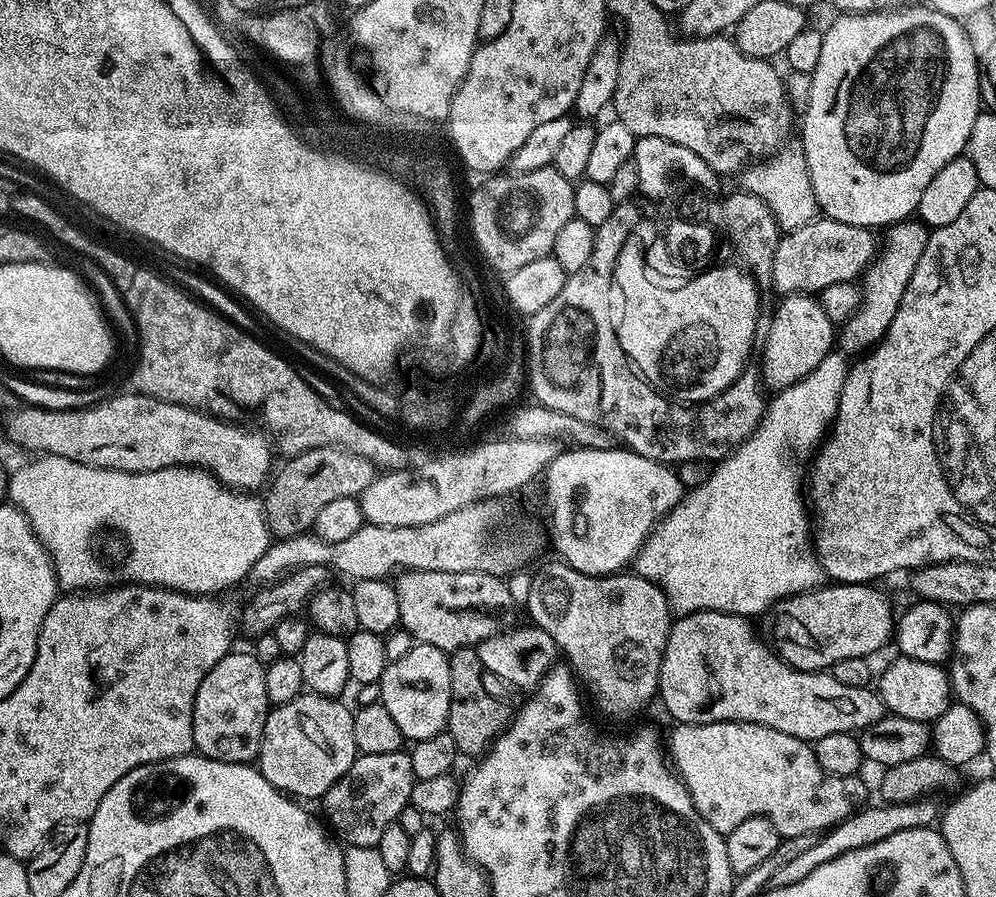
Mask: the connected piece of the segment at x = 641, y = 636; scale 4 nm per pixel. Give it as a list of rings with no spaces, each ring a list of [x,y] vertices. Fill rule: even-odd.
[[[555,559],[542,565],[528,584],[527,619],[550,634],[555,647],[560,652],[564,651],[563,659],[569,669],[583,683],[584,680],[588,683],[589,690],[596,695],[597,702],[606,711],[613,712],[616,716],[638,711],[643,704],[654,700],[660,687],[660,667],[674,623],[667,597],[654,582],[631,571],[588,575],[577,568],[571,568],[563,559]]]

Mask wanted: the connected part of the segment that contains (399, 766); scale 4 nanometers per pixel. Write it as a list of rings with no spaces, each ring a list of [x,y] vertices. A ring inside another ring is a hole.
[[[407,751],[357,755],[350,770],[346,770],[346,774],[342,774],[342,778],[338,778],[338,782],[334,782],[334,786],[330,786],[330,790],[323,796],[325,816],[323,819],[327,827],[347,847],[375,848],[378,842],[382,842],[382,834],[386,831],[386,826],[399,821],[402,810],[411,798],[413,781]]]

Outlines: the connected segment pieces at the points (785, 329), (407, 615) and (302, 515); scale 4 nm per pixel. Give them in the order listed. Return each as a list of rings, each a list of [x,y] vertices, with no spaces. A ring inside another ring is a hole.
[[[808,294],[785,295],[777,306],[772,321],[768,324],[768,333],[764,336],[764,349],[760,352],[760,372],[762,384],[771,390],[788,388],[794,382],[806,378],[822,358],[833,351],[832,325],[834,320],[824,310],[817,299],[811,300]]]
[[[404,570],[394,580],[398,596],[399,627],[411,634],[413,641],[429,644],[449,654],[458,647],[472,646],[477,640],[489,633],[488,620],[480,612],[492,612],[504,604],[506,592],[505,581],[499,576],[482,574],[481,572],[431,572],[430,570]]]
[[[312,448],[309,452],[285,459],[283,463],[280,473],[267,481],[262,495],[264,522],[267,531],[271,535],[273,532],[276,540],[307,533],[318,510],[322,510],[326,502],[334,502],[334,498],[343,496],[356,498],[374,479],[373,465],[353,452],[338,448]]]

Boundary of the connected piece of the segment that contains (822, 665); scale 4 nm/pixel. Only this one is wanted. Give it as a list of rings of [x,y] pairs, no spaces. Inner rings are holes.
[[[832,582],[827,586],[813,588],[811,592],[800,592],[796,596],[781,600],[775,605],[775,612],[776,621],[772,624],[773,637],[771,636],[775,647],[789,664],[808,671],[831,669],[832,664],[842,662],[842,658],[872,658],[875,652],[882,651],[890,644],[894,636],[892,604],[871,583]]]

